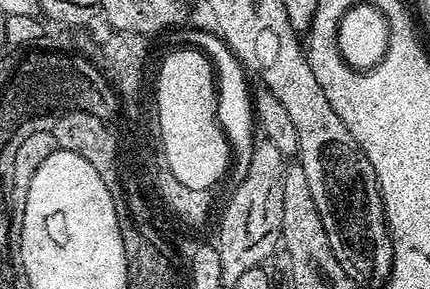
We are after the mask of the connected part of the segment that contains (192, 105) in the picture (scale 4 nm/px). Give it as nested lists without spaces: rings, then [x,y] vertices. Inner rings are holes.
[[[198,49],[173,51],[161,63],[161,72],[156,72],[155,86],[161,91],[163,149],[166,151],[167,165],[171,173],[185,187],[197,190],[215,188],[217,182],[231,167],[229,143],[220,121],[217,120],[217,84],[215,68],[210,58]]]

